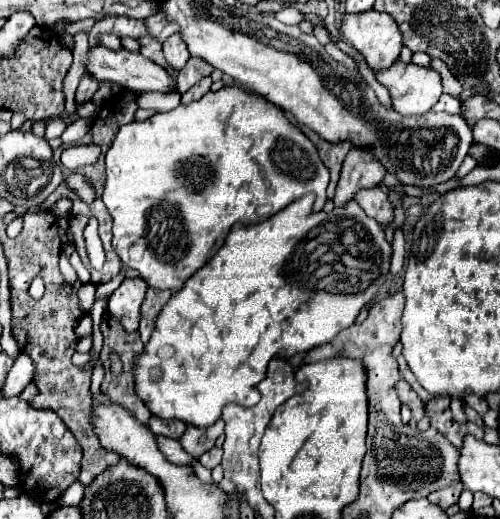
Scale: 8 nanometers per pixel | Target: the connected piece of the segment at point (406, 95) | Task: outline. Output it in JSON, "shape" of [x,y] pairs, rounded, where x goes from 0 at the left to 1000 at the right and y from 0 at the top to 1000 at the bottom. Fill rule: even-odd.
{"shape":[[[792,119],[784,131],[752,139],[752,150],[776,170],[788,212],[812,224],[852,220],[884,181],[880,143],[832,123]]]}

